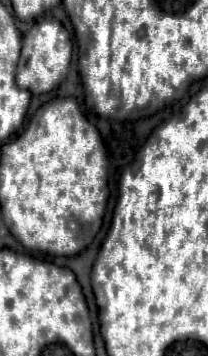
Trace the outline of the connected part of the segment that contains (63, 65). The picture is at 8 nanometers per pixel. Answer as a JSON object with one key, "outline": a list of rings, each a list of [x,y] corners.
{"outline":[[[49,19],[49,21],[35,23],[23,37],[23,49],[21,49],[21,59],[17,67],[17,85],[21,89],[31,91],[33,95],[53,91],[67,75],[71,51],[73,51],[71,39],[67,29],[61,25],[61,21]]]}

